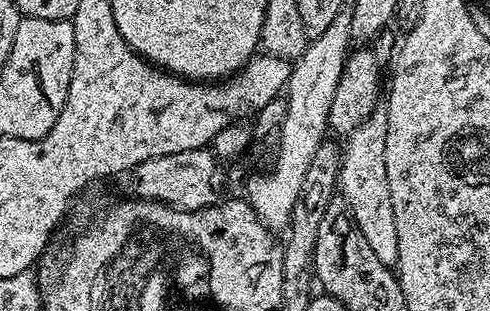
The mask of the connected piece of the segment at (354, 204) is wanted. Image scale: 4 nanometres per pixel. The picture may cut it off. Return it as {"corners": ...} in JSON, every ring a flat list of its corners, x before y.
{"corners":[[376,108,371,112,370,118,351,131,346,138,345,147,342,146,338,190,344,203,348,206,348,212,352,222,358,231,368,242,369,247,380,258,381,263,393,267,398,264,397,257,397,225,393,218,393,199,390,196,389,179,385,168,385,136,388,133,388,117,384,108]]}

